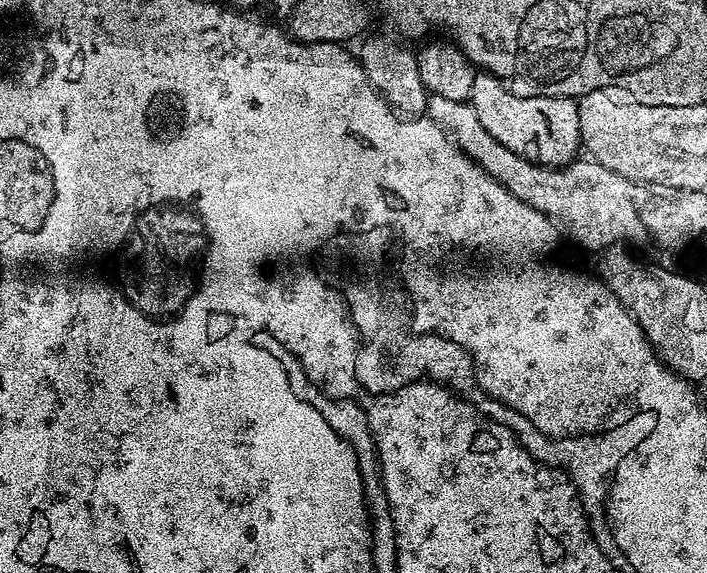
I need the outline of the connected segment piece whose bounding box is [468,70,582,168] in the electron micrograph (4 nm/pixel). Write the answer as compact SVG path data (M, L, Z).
M477 71L468 100L474 114L498 142L514 154L546 168L563 168L577 159L581 151L578 103L570 96L519 96L507 88L497 76Z

